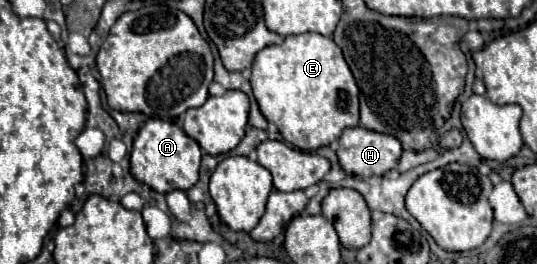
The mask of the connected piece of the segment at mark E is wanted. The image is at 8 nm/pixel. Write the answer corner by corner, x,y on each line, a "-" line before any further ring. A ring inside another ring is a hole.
304,32
300,36
286,36
280,46
268,46
260,50
252,64
250,76
254,98
260,106
260,112
268,122
274,122
286,142
300,150
316,150
320,146
330,146
340,138
344,128
358,124
358,86
354,76
330,36
316,36
316,32

